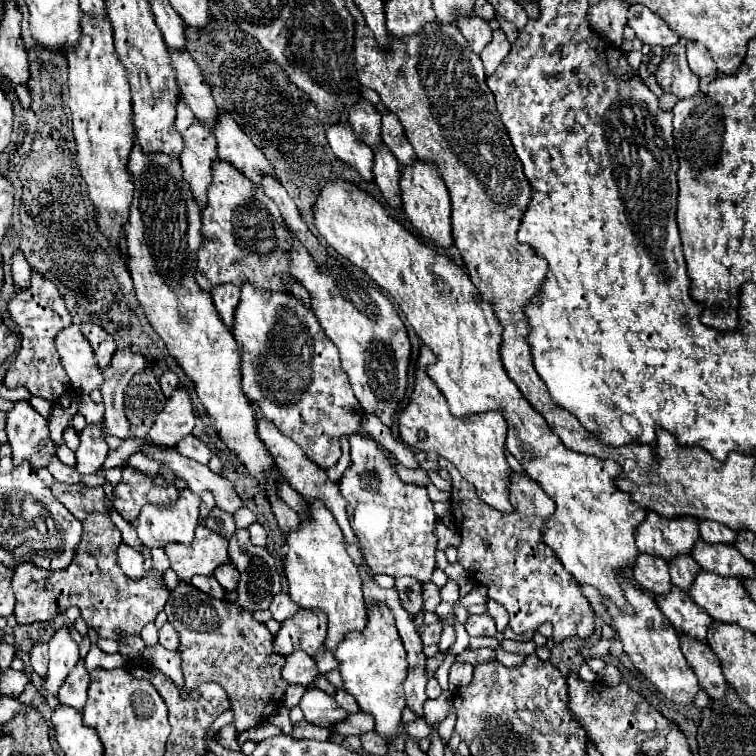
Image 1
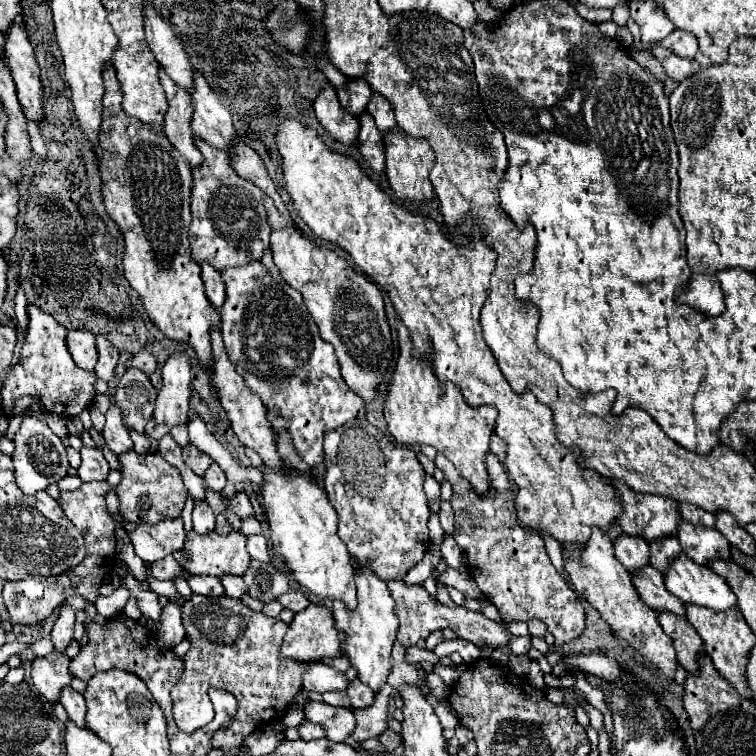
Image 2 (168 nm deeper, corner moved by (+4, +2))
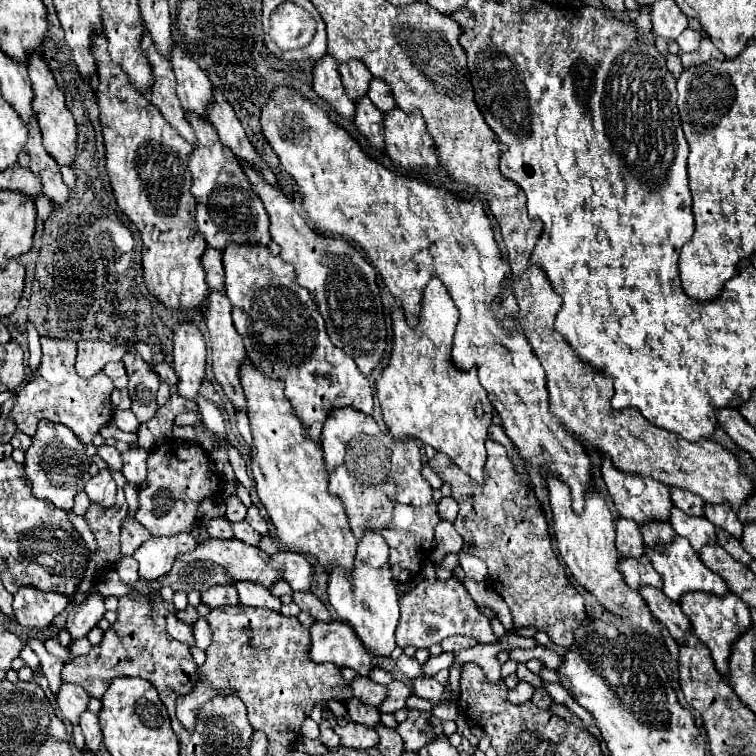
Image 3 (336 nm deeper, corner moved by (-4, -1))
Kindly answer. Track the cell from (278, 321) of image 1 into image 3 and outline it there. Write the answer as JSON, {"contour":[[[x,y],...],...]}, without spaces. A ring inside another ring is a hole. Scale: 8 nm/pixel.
{"contour":[[[228,245],[222,253],[222,263],[226,271],[226,295],[232,303],[232,319],[238,335],[244,339],[246,355],[250,363],[262,371],[270,379],[278,379],[284,383],[284,393],[292,403],[294,413],[300,417],[302,425],[308,431],[308,437],[320,447],[322,445],[322,427],[328,415],[340,407],[352,407],[366,415],[372,413],[374,405],[374,389],[370,381],[360,375],[352,357],[332,345],[324,319],[318,313],[316,303],[310,293],[300,287],[294,279],[294,267],[284,263],[280,257],[272,255],[268,247],[244,247],[244,245]]]}

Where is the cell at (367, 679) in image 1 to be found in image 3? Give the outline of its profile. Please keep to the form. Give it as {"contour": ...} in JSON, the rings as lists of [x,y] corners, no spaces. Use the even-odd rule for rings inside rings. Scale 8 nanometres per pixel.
{"contour":[[[368,531],[364,539],[358,543],[354,571],[348,585],[346,585],[346,575],[348,573],[340,569],[332,571],[330,575],[328,595],[332,607],[336,609],[338,617],[342,621],[348,621],[348,625],[356,631],[368,653],[372,653],[374,657],[388,657],[396,649],[394,633],[400,621],[400,611],[398,611],[396,583],[392,579],[392,571],[388,563],[388,545],[378,533]]]}

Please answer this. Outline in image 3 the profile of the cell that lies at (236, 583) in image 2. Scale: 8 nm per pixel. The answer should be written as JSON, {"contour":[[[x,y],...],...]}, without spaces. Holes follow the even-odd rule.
{"contour":[[[236,583],[236,589],[240,593],[240,603],[246,607],[266,607],[272,611],[280,611],[282,607],[280,599],[258,583]]]}

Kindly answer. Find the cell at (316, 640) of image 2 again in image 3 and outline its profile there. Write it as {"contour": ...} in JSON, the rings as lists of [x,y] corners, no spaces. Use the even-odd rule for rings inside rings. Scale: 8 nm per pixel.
{"contour":[[[314,621],[310,627],[310,659],[314,663],[328,661],[336,667],[350,667],[358,675],[368,675],[374,655],[368,655],[348,623]]]}

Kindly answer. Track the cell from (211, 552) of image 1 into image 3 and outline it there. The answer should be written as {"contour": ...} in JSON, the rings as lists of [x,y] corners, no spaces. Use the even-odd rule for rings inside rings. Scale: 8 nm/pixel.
{"contour":[[[206,539],[192,553],[182,555],[184,561],[210,561],[220,565],[232,581],[252,581],[270,587],[280,575],[264,563],[264,551],[236,539]]]}

